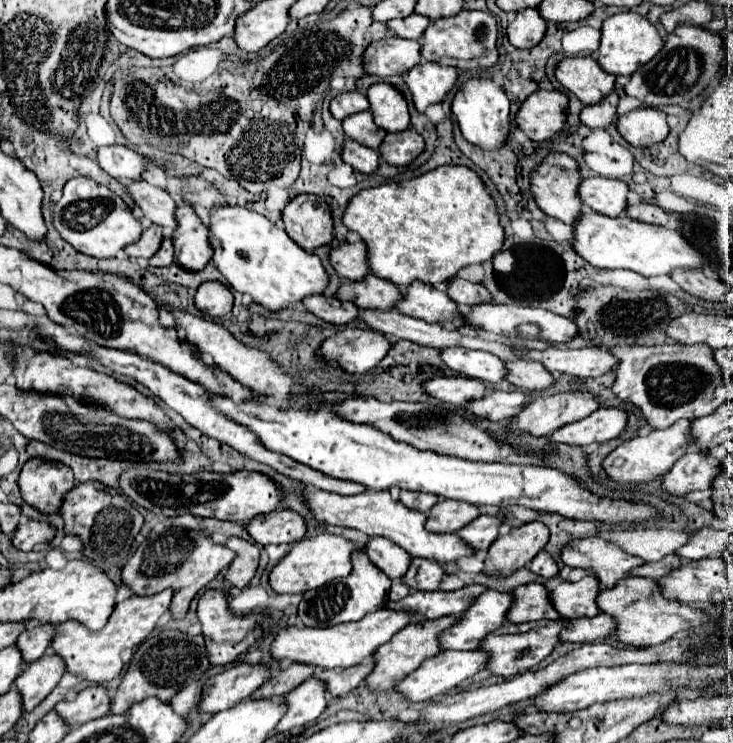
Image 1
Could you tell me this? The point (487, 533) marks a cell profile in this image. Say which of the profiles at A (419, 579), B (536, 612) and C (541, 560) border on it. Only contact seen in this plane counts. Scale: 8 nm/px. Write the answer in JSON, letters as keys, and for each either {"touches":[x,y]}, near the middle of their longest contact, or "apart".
{"A":"apart","B":"apart","C":"apart"}

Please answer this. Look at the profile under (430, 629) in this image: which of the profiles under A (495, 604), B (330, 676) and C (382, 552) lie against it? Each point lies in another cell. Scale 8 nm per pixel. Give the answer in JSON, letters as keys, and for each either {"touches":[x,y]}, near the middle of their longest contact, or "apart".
{"A":{"touches":[442,632]},"B":{"touches":[371,671]},"C":"apart"}

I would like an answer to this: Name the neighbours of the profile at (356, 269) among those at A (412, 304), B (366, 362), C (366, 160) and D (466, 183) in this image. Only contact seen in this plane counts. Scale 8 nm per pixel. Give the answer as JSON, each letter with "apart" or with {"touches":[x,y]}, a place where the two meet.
{"A":"apart","B":"apart","C":"apart","D":{"touches":[366,255]}}

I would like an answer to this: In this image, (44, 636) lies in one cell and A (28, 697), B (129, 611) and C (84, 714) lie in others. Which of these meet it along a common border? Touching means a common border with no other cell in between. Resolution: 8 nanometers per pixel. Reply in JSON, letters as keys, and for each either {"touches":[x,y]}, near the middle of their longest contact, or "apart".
{"A":{"touches":[38,658]},"B":{"touches":[52,638]},"C":"apart"}

